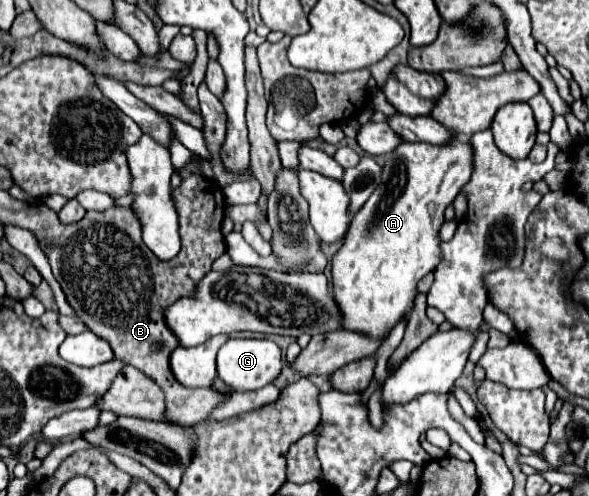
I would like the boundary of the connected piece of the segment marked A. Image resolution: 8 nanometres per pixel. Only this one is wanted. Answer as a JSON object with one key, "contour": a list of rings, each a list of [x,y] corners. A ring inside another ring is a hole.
{"contour":[[[451,129],[451,141],[445,145],[429,143],[399,143],[387,153],[381,171],[381,183],[367,203],[353,215],[351,227],[345,235],[341,249],[333,257],[333,295],[343,313],[343,327],[361,331],[373,337],[387,337],[389,331],[401,321],[413,307],[417,295],[417,281],[433,271],[441,263],[441,239],[439,229],[443,225],[445,207],[453,203],[457,193],[469,181],[473,171],[473,147],[469,141],[461,141],[457,131]]]}

